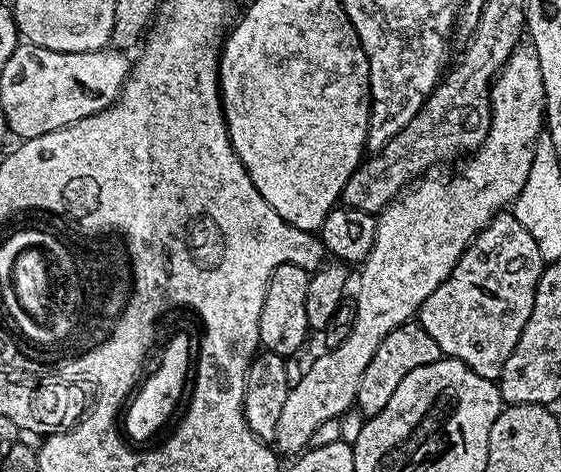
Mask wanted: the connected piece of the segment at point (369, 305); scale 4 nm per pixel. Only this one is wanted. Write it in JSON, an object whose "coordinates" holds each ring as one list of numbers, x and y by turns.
{"coordinates":[[520,43,491,83,491,130,483,146,474,150,468,156,471,158,460,167,459,173,452,177,436,171,420,177,417,183,400,193,376,220,375,242,371,254,362,262,359,294,353,297,355,321,351,324,351,334,336,349,323,351,304,371,303,378,292,384,275,432,274,444,280,454,298,455,304,452,310,446,313,430,318,425,325,423,325,419,342,418,343,412,354,406,357,383,361,383,361,375,365,367,369,367,369,359,373,359,381,339,388,337,399,326,408,324,418,314,419,306,451,274,463,252,475,240,475,235,495,218,496,213,506,210,525,187,525,179,535,161,539,132,542,134,544,129,545,83,541,79,541,63,530,44]]}

